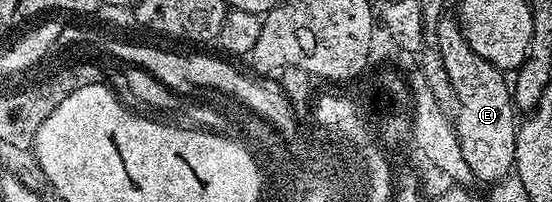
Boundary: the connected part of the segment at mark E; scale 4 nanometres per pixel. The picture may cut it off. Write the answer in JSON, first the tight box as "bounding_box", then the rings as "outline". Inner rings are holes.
{"bounding_box":[439,16,519,184],"outline":[[[442,16],[439,20],[439,47],[443,65],[457,93],[460,109],[455,115],[455,129],[459,148],[463,148],[463,160],[467,160],[467,168],[471,168],[478,183],[492,184],[510,177],[517,160],[519,118],[516,118],[518,115],[506,75],[483,60],[475,48],[471,48],[456,17]]]}

